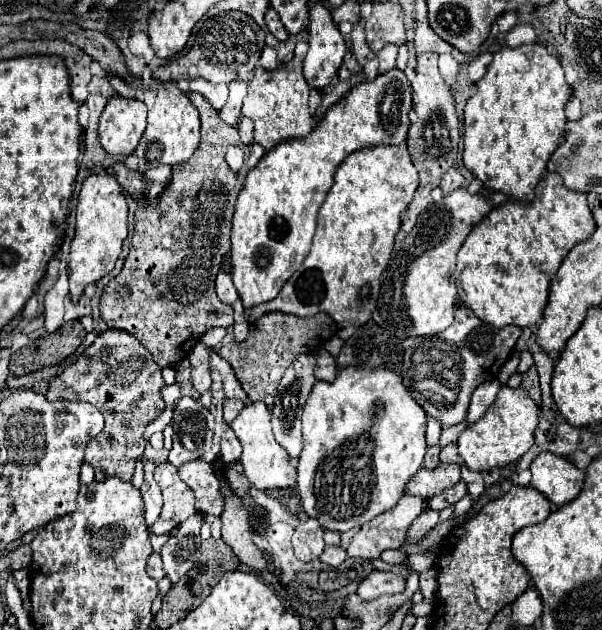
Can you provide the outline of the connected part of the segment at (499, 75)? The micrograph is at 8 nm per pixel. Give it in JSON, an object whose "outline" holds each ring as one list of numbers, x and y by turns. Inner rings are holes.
{"outline":[[529,43,521,47,503,47,493,55,487,73,477,83,477,93,469,97,465,105,465,121,463,121,463,163,477,177,485,189,493,189,505,193,517,201,531,201,535,193,535,185,547,171,547,161,553,149,559,145,565,135,565,105,571,99,571,89,565,81,563,67,559,59,547,53,543,43]]}

